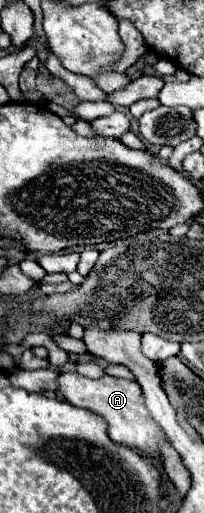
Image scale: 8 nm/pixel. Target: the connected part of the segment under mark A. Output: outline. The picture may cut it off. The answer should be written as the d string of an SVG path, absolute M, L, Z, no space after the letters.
M59 373L57 395L61 395L67 403L71 403L75 407L83 407L83 409L89 409L89 411L101 415L109 423L109 437L113 441L129 445L135 451L139 451L141 455L161 459L159 439L165 437L165 433L161 433L161 427L157 427L157 423L153 423L153 419L149 419L149 411L145 411L145 405L141 399L141 389L137 387L135 381L117 379L117 377L109 377L109 375L103 375L99 379L89 379L89 377L77 375L77 373Z

